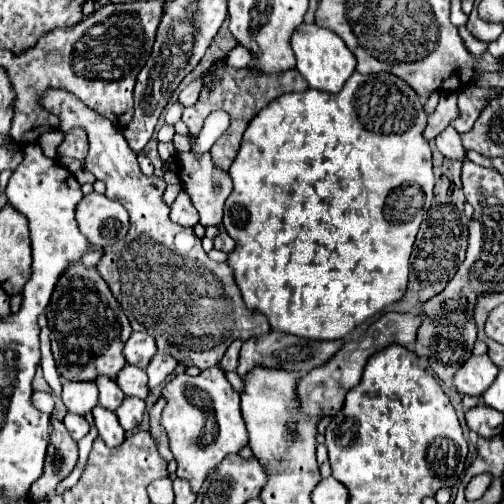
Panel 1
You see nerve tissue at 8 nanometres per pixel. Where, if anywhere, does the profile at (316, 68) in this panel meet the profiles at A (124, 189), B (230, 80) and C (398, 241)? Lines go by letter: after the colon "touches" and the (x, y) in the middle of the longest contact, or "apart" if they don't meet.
A: apart
B: touches (302, 77)
C: touches (331, 92)

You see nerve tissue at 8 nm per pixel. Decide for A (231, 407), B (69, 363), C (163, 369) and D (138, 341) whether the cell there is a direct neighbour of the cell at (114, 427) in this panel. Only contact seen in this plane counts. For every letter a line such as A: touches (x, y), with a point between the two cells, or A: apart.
A: apart
B: apart
C: apart
D: apart

